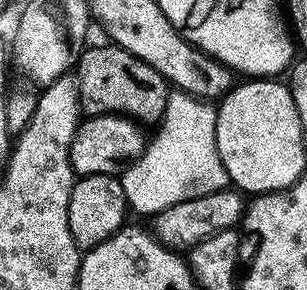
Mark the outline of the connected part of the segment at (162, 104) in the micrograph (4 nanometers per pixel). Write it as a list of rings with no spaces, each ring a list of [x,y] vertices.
[[[113,43],[105,44],[94,46],[91,44],[83,48],[82,56],[76,62],[76,84],[81,112],[92,117],[98,117],[102,113],[116,113],[146,127],[149,127],[153,121],[154,124],[161,122],[162,116],[166,113],[166,104],[170,102],[171,90],[168,88],[167,80],[136,55]]]

